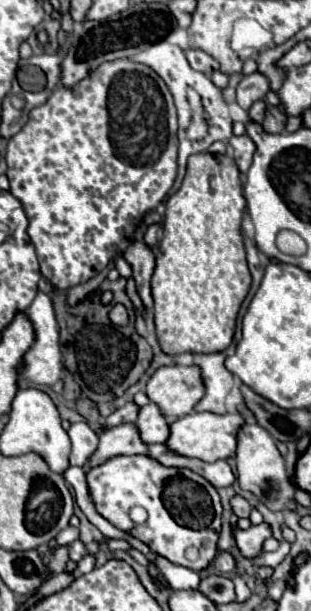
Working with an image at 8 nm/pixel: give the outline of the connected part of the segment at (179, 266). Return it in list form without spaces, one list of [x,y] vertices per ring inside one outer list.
[[[201,152],[201,154],[193,154],[187,162],[187,174],[183,178],[181,188],[165,202],[167,206],[167,214],[165,214],[165,222],[163,222],[163,232],[167,230],[167,238],[163,234],[163,240],[159,244],[159,256],[157,256],[157,266],[155,266],[155,274],[151,280],[151,288],[153,288],[153,300],[155,300],[155,332],[157,332],[157,340],[163,348],[165,354],[183,354],[183,352],[191,352],[191,354],[199,354],[199,352],[223,352],[231,340],[233,340],[233,332],[235,332],[235,320],[237,320],[237,312],[241,302],[245,300],[249,286],[251,286],[251,274],[247,268],[247,260],[245,260],[245,246],[243,246],[243,234],[241,234],[241,222],[243,222],[243,214],[245,214],[245,198],[243,198],[243,186],[239,180],[239,170],[233,162],[233,158],[225,156],[225,154],[209,154],[209,152]]]

